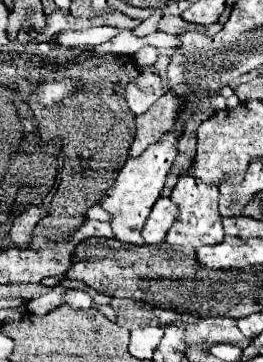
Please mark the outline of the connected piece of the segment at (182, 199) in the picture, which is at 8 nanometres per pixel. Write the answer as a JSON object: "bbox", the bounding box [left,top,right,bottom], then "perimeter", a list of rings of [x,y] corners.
{"bbox":[165,175,225,247],"perimeter":[[[189,175],[179,177],[179,181],[171,193],[171,201],[179,205],[181,217],[179,217],[179,223],[173,227],[173,231],[169,231],[169,235],[165,239],[169,245],[201,247],[201,245],[217,245],[223,241],[225,233],[223,233],[223,225],[221,225],[221,215],[217,211],[217,201],[219,201],[217,185],[203,183],[201,179],[195,179]]]}

